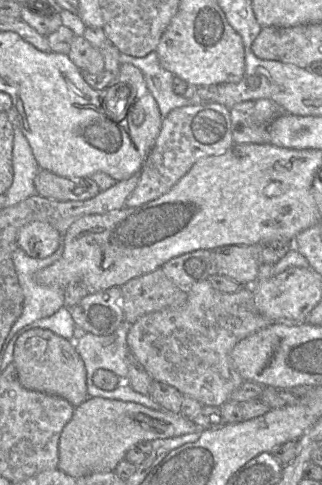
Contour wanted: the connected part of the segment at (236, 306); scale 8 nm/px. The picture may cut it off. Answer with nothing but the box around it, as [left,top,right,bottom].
[127,279,271,407]

